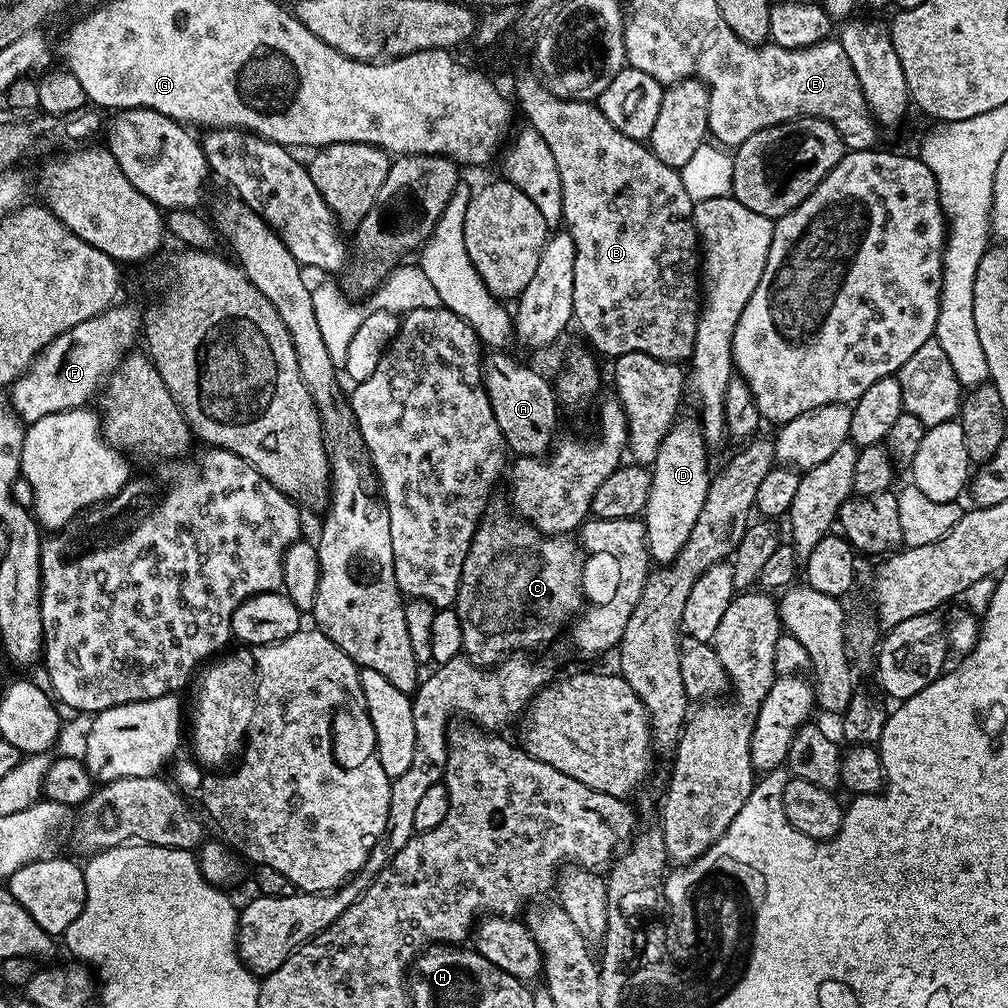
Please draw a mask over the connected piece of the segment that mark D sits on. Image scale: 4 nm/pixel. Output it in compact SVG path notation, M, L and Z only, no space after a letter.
M695 420L677 421L672 426L658 457L650 466L652 474L650 494L642 519L647 526L649 557L656 563L666 566L681 552L682 546L690 536L694 523L698 520L699 511L705 501L711 480L708 472L708 443L704 438L701 425Z

